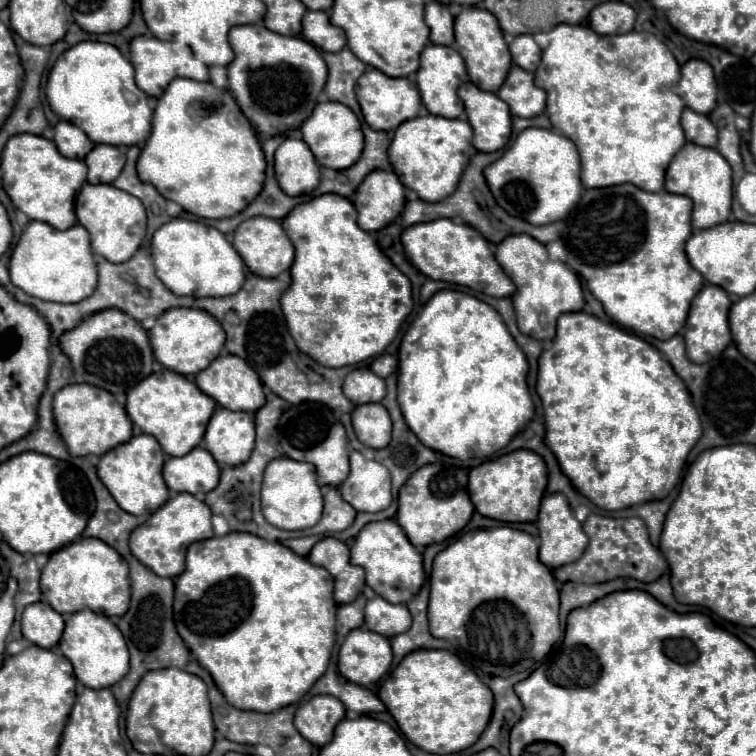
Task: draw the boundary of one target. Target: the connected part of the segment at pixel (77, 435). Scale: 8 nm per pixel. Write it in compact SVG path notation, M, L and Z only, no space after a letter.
M72 384L54 396L54 416L60 436L72 456L102 456L132 438L132 422L124 406L106 390L92 384Z

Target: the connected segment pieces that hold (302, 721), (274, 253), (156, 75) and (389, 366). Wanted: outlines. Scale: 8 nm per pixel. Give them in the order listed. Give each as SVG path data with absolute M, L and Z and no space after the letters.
M312 696L294 716L296 730L314 746L324 746L332 740L336 724L346 716L344 704L334 696Z
M254 216L244 220L236 232L234 232L234 248L236 252L242 256L244 264L248 266L250 272L264 276L264 278L276 278L282 272L290 270L292 260L294 260L294 248L292 242L288 240L286 232L282 230L280 222L274 218L266 218L266 216Z
M136 36L130 42L130 60L136 68L136 84L148 94L148 96L162 96L166 86L174 78L192 78L192 80L208 80L208 66L202 64L202 60L192 52L188 44L176 44L176 42L164 42L154 36Z
M380 354L378 358L374 358L374 362L370 364L370 368L372 368L378 376L388 378L390 374L396 372L396 368L398 368L398 358L392 356L392 354Z

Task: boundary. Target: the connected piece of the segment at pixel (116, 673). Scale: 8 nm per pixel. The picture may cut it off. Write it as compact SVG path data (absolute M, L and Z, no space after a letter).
M80 610L70 616L60 640L60 650L72 662L76 678L92 690L114 686L130 670L130 654L122 632L114 622L110 622L110 618L94 614L92 610Z

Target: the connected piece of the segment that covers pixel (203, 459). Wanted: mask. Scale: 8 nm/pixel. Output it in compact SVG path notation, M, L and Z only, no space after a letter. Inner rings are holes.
M194 448L182 458L168 458L162 472L166 486L174 492L210 492L220 480L220 466L206 448Z

